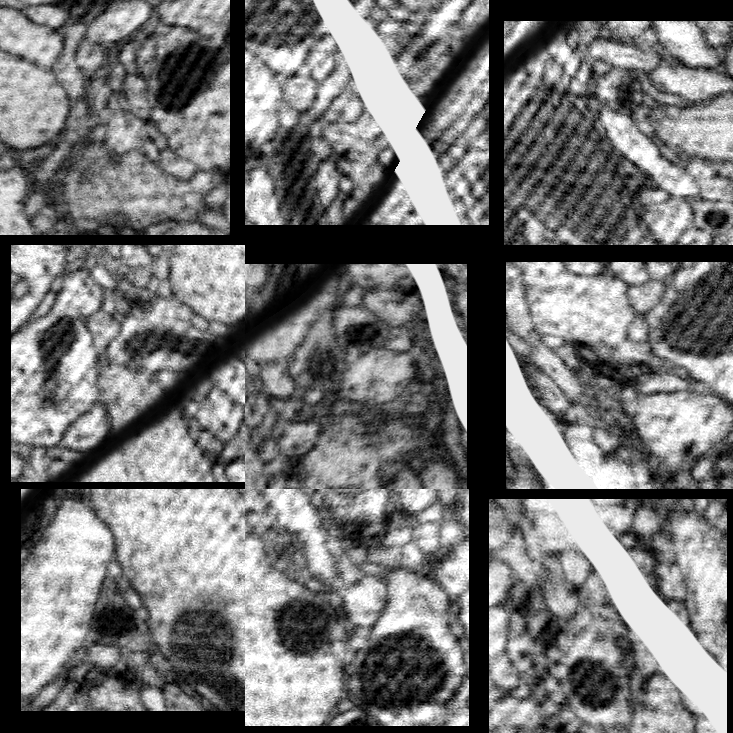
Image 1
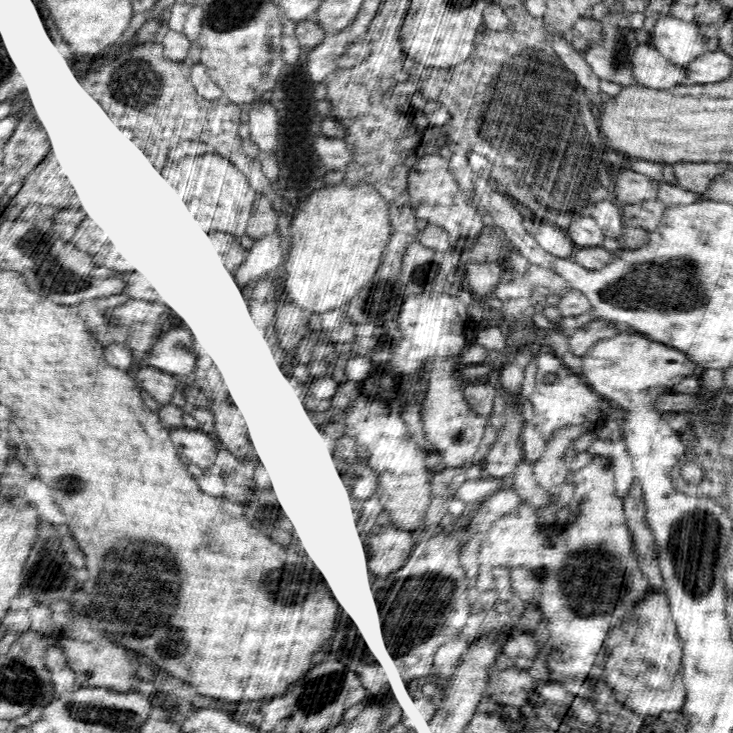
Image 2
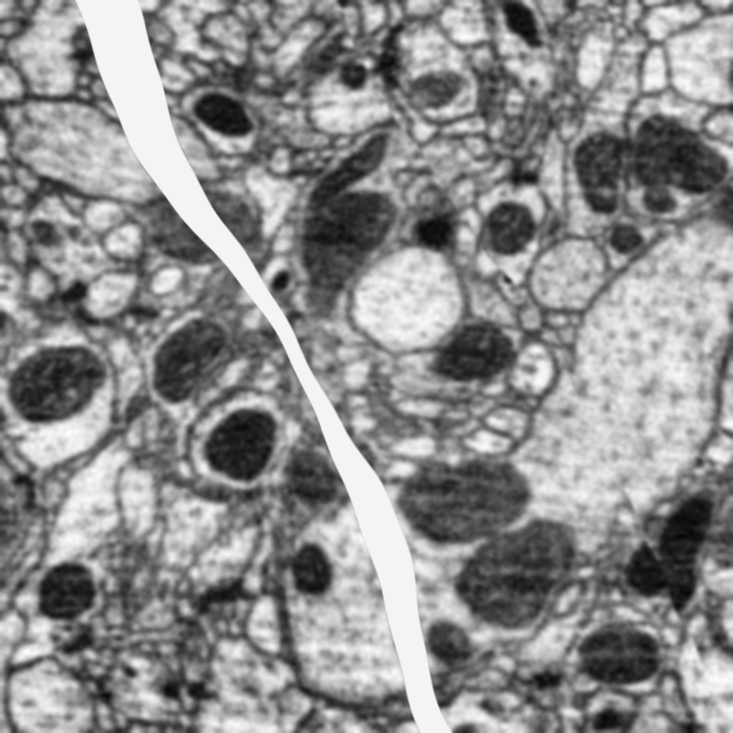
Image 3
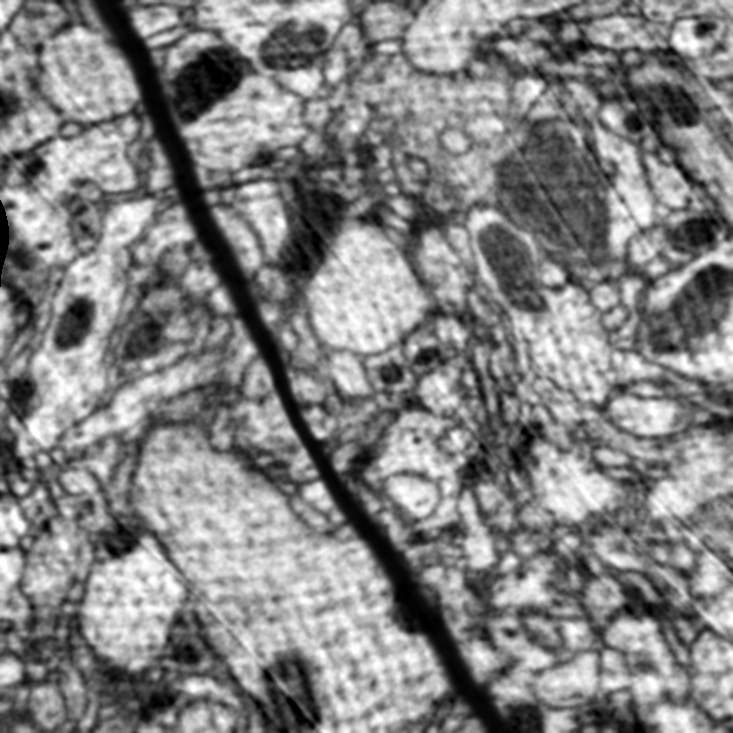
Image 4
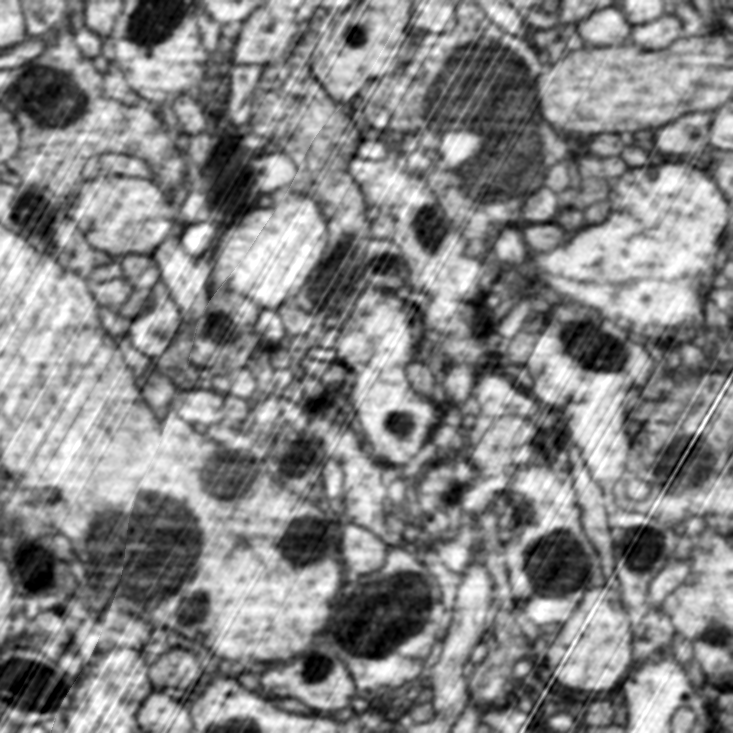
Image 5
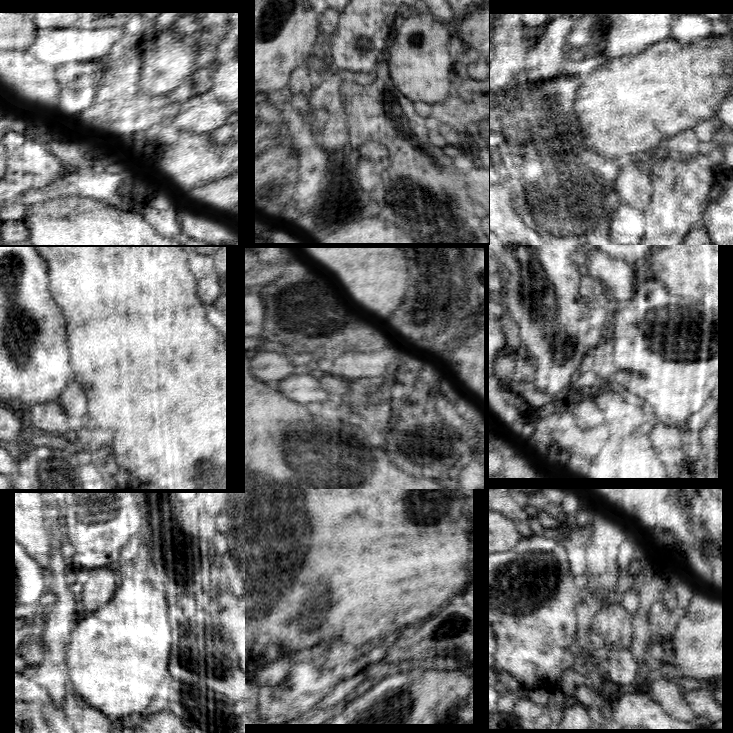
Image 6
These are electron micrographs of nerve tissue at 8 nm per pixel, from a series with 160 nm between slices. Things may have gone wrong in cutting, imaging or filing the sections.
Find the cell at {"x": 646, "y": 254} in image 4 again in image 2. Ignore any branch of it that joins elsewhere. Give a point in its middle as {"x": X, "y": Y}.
{"x": 632, "y": 187}

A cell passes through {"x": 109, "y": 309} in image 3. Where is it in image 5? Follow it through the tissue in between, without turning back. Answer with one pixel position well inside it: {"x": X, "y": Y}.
{"x": 539, "y": 239}

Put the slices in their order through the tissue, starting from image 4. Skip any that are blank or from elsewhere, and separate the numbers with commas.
4, 1, 2, 5, 6, 3

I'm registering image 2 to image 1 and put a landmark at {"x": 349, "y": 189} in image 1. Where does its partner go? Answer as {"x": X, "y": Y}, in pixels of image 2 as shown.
{"x": 350, "y": 135}

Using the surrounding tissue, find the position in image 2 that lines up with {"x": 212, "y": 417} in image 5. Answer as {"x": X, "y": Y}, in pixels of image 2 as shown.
{"x": 205, "y": 456}

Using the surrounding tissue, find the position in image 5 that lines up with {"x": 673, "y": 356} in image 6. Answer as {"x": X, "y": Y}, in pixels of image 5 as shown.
{"x": 588, "y": 359}

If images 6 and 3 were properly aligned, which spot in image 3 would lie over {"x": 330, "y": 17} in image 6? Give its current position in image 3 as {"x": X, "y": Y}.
{"x": 477, "y": 66}

